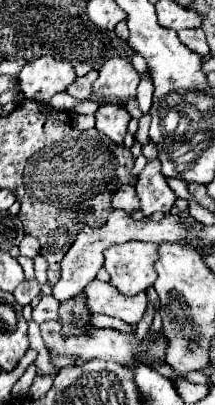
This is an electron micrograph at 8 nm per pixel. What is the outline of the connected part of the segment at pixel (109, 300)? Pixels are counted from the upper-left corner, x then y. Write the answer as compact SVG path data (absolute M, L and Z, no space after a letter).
M99 280L89 282L89 286L85 286L83 294L85 294L87 306L91 312L119 318L131 326L135 326L141 320L141 316L149 304L145 292L127 298L127 296L119 294L109 282L99 282Z

